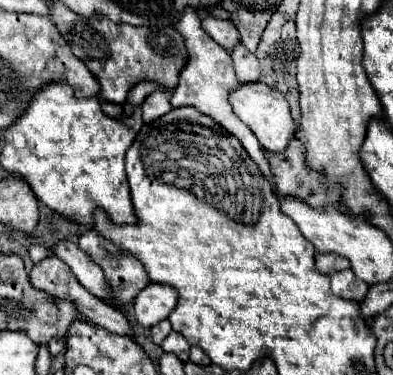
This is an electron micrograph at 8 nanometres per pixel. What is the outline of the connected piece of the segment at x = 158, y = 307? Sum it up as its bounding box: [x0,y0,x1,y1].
[133,283,177,327]

